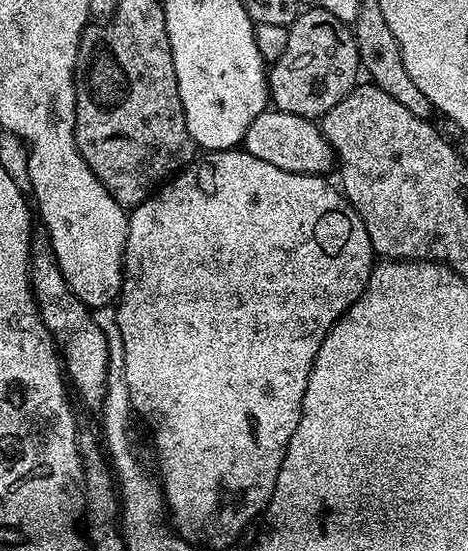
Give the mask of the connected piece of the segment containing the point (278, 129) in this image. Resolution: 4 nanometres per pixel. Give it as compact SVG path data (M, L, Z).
M276 109L265 110L255 118L253 125L249 125L245 133L241 147L260 161L269 161L269 165L277 165L277 169L285 169L289 173L323 177L337 163L335 150L323 136L322 126L316 120Z

